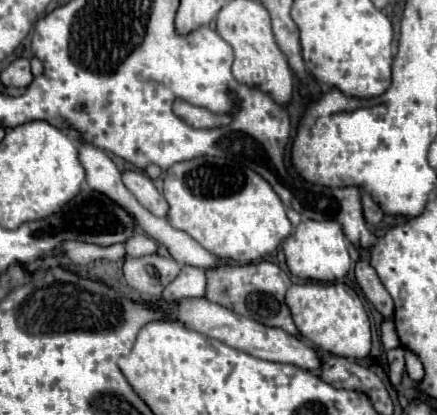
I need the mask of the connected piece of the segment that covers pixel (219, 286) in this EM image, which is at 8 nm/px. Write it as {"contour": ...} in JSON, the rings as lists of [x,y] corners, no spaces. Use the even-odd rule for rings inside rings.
{"contour":[[[258,261],[258,263],[250,263],[250,265],[228,265],[228,267],[218,267],[212,271],[206,271],[206,275],[208,275],[208,295],[206,295],[208,301],[228,307],[228,309],[236,311],[238,315],[256,319],[264,325],[280,327],[280,329],[288,331],[290,335],[298,335],[290,309],[284,303],[286,289],[292,285],[292,281],[278,265],[274,265],[270,261]]]}

